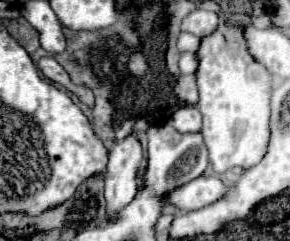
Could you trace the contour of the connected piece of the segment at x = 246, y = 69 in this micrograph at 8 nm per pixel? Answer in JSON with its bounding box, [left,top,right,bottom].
[198,22,274,172]

